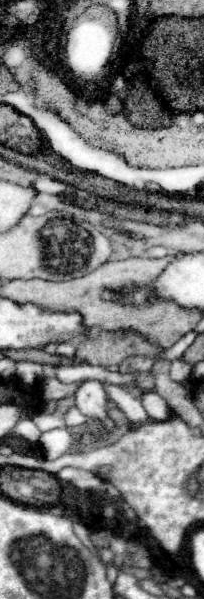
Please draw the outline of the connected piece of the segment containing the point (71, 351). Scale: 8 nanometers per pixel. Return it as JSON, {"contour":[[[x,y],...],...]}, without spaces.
{"contour":[[[55,343],[55,345],[47,345],[45,351],[55,353],[55,355],[63,355],[63,357],[73,357],[75,355],[75,343]]]}

